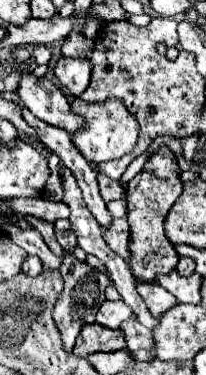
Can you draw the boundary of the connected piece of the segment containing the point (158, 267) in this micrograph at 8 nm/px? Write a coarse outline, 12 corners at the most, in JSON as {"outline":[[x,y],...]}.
{"outline":[[169,148],[127,186],[131,270],[151,282],[179,254],[163,220],[181,196]]}

